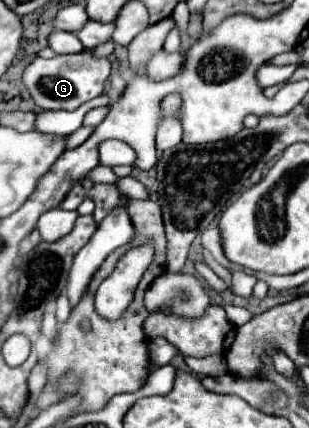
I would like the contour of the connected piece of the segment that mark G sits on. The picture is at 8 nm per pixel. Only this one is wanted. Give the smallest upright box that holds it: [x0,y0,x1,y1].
[23,52,111,110]

